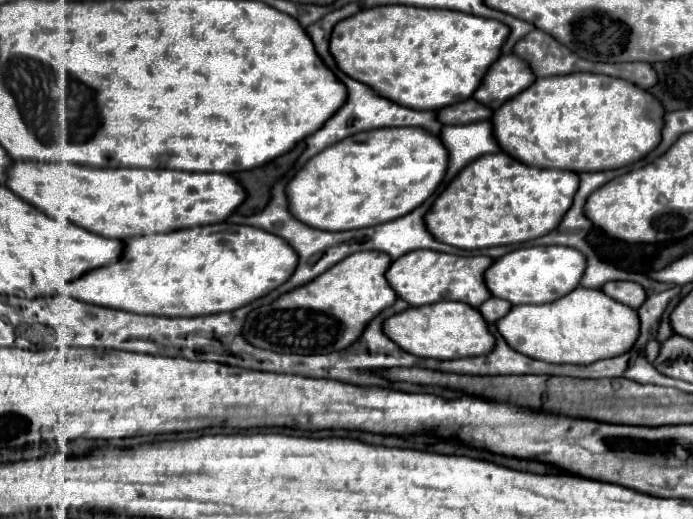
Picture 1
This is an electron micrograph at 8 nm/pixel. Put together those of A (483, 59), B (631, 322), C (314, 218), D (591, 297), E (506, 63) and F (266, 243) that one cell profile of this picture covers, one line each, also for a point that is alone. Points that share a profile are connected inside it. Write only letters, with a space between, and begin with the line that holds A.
A
B D
C
E
F

